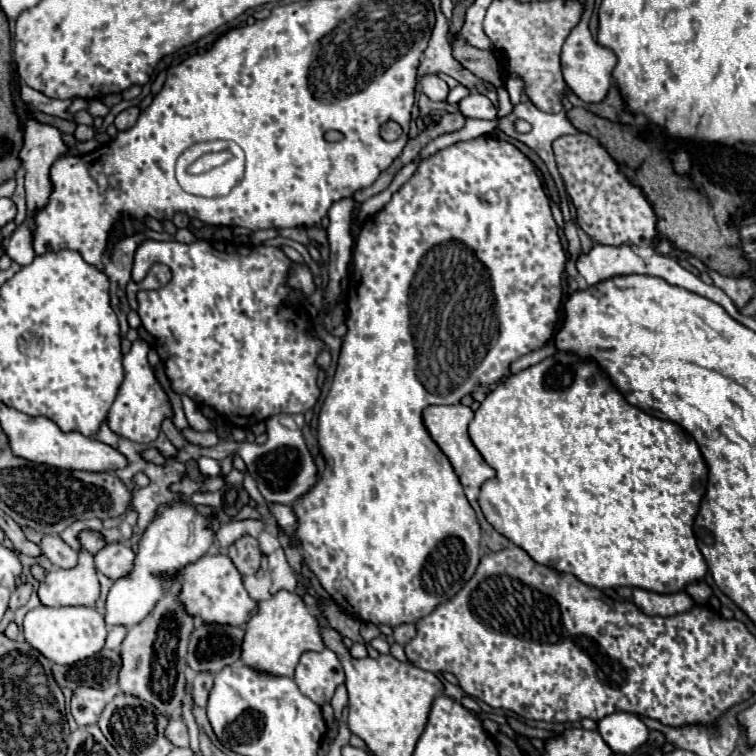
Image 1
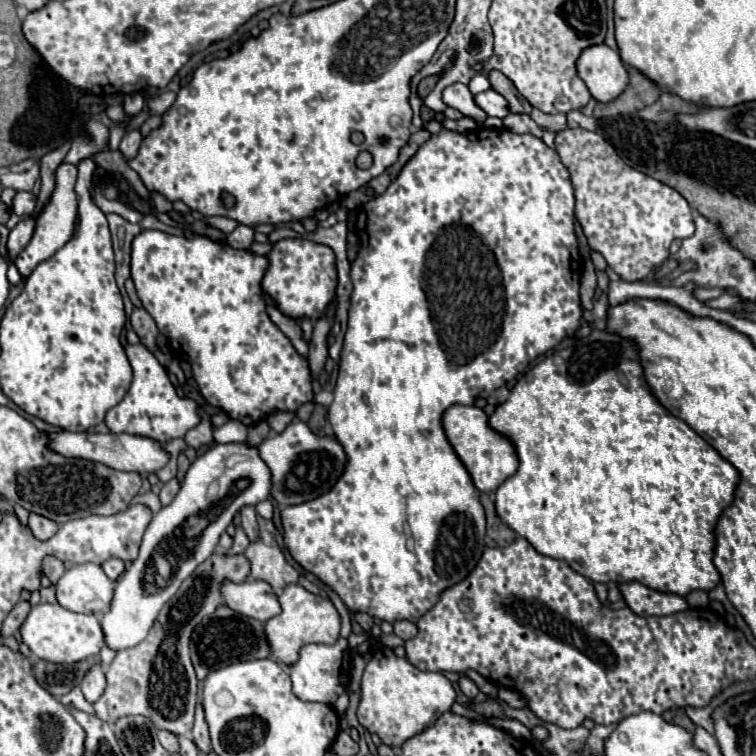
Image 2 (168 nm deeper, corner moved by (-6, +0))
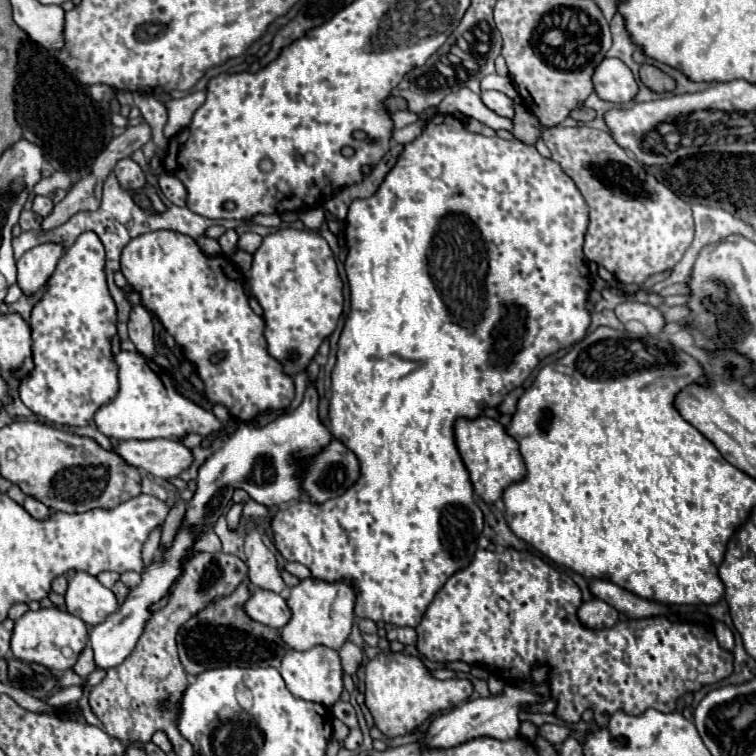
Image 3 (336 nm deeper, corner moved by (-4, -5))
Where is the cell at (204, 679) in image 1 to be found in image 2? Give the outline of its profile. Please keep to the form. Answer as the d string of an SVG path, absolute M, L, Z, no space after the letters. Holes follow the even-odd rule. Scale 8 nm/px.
M197 702L197 708L195 708L195 724L193 724L193 738L195 738L195 744L199 750L207 752L211 750L211 740L209 740L209 728L207 728L207 722L205 722L205 716L203 716L203 704Z

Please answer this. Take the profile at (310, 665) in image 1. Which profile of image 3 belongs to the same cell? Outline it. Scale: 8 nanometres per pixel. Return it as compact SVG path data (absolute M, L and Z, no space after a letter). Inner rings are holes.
M317 645L309 651L295 651L289 649L287 655L283 657L281 663L281 677L285 679L289 691L305 701L321 703L325 707L331 707L333 703L339 701L339 695L343 691L343 669L341 669L341 659L335 649L329 649L325 645Z

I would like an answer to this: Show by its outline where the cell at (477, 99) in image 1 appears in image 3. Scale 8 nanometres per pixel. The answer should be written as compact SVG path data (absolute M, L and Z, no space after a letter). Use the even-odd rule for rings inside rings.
M483 91L481 95L483 103L493 109L497 115L503 115L503 117L513 117L513 101L501 93L501 91Z

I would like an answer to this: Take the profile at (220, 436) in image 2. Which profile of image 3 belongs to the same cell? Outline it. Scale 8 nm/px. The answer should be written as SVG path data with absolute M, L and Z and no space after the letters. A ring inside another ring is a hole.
M121 351L115 357L115 363L119 367L117 371L119 391L115 399L101 405L101 409L97 409L93 417L97 429L103 435L111 437L113 441L127 441L127 439L147 441L159 437L181 441L189 433L197 433L205 437L223 427L213 413L201 409L193 401L179 395L177 389L173 387L169 373L163 371L159 365L151 363L151 359L143 357L141 353Z

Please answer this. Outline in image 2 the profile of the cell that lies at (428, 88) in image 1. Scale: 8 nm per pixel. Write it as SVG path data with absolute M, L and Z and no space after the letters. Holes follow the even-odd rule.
M451 84L443 90L443 102L455 110L459 110L463 116L475 118L475 120L485 120L487 114L473 102L473 94L465 84Z

